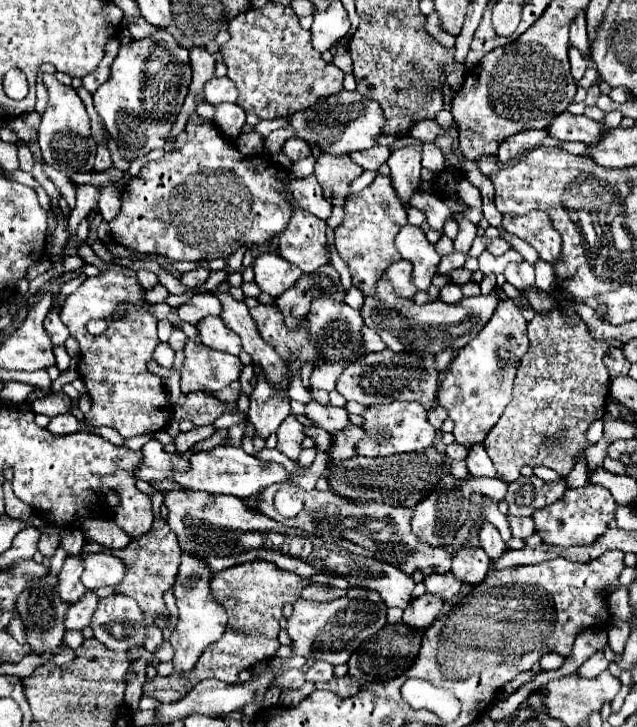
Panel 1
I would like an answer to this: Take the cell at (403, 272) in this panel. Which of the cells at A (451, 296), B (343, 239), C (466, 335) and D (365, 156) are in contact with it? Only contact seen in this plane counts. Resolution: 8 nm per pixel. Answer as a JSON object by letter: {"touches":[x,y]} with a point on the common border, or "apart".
{"A":"apart","B":{"touches":[391,264]},"C":{"touches":[394,289]},"D":"apart"}

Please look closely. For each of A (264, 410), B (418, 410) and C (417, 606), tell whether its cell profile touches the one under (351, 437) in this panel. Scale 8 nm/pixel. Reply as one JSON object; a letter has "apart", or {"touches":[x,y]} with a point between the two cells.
{"A":"apart","B":{"touches":[361,440]},"C":"apart"}

